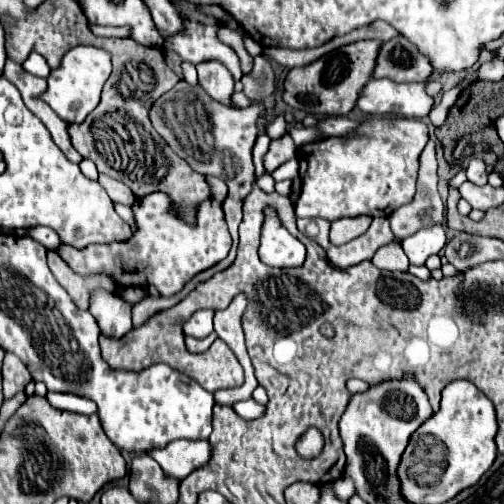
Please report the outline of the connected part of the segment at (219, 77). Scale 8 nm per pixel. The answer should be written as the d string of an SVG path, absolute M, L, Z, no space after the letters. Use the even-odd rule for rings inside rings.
M207 60L197 64L197 72L199 84L205 88L205 92L209 92L209 96L213 96L217 102L231 106L229 98L233 94L235 80L229 74L229 70L219 60Z

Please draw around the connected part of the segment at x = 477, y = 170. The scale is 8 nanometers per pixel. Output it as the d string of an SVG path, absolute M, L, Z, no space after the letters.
M473 156L473 158L469 160L467 178L469 178L473 184L479 184L479 186L485 186L485 184L487 184L487 166L485 166L485 160L483 160L483 158Z

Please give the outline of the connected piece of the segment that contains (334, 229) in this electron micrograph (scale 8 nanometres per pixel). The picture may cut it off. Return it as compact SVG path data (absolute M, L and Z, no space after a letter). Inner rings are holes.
M366 215L355 216L355 218L341 218L337 222L331 222L331 232L329 240L335 246L343 246L349 240L364 234L369 228L372 218Z

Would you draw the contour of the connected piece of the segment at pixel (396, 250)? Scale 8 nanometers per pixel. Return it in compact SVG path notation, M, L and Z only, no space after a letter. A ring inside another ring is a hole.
M389 244L377 250L375 254L375 266L381 270L407 270L409 260L401 248L401 244Z

